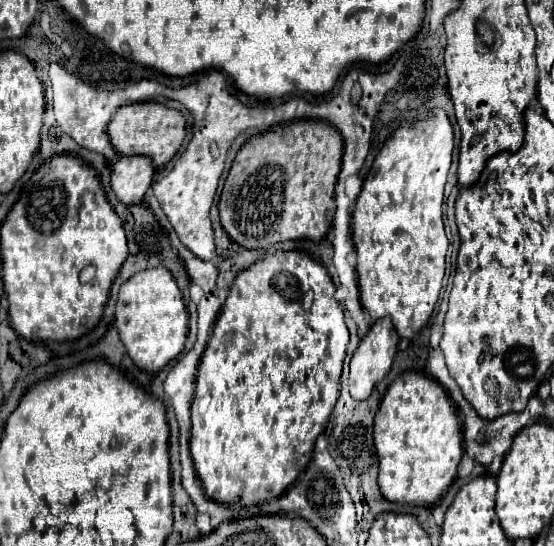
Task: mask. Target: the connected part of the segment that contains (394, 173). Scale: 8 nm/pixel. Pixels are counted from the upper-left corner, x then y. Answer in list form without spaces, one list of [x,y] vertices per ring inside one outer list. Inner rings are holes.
[[[436,109],[430,117],[414,121],[410,127],[398,127],[380,147],[352,211],[354,245],[358,253],[356,273],[360,283],[360,303],[370,313],[372,321],[390,317],[398,335],[408,339],[412,339],[428,323],[444,279],[448,239],[442,223],[442,197],[452,161],[452,141],[454,133],[444,109]]]

